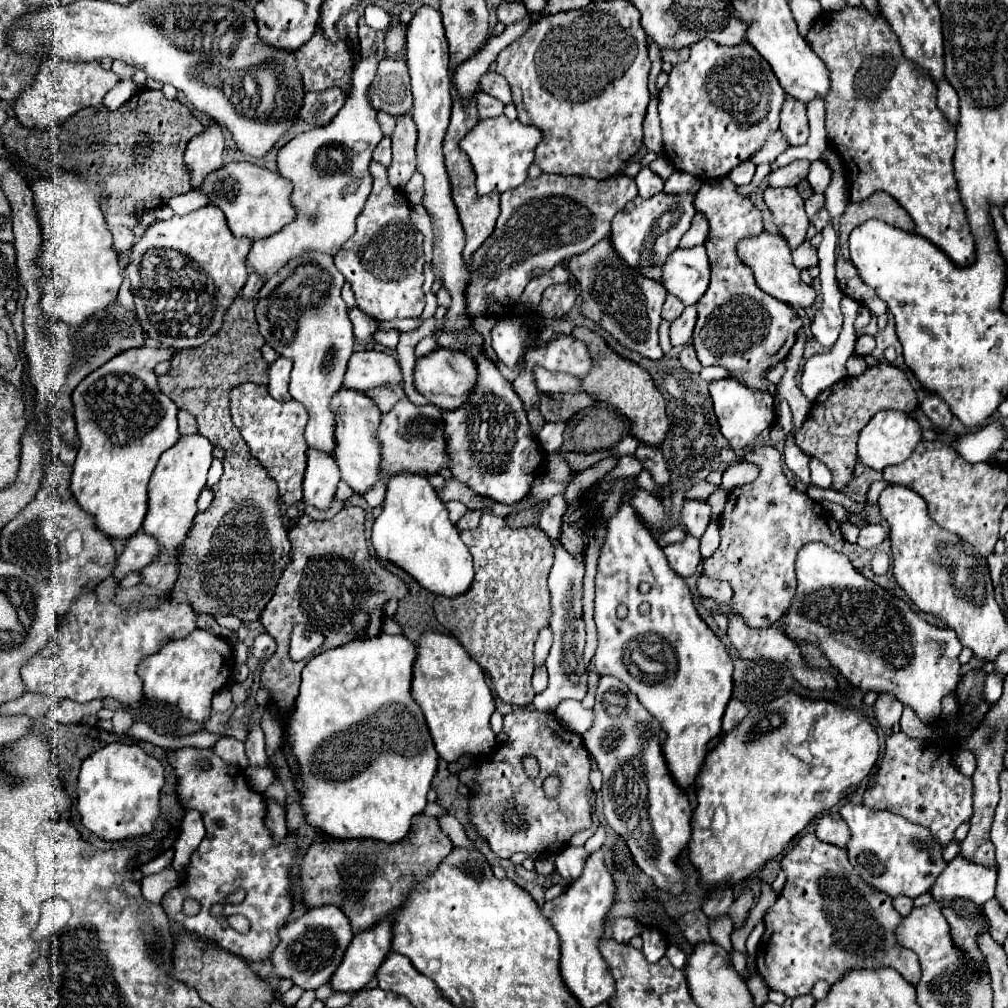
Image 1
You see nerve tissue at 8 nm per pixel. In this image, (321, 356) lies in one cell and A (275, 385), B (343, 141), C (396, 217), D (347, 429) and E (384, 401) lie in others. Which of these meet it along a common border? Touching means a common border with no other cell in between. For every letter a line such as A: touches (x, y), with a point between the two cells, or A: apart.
A: touches (289, 374)
B: touches (297, 256)
C: touches (338, 269)
D: touches (334, 418)
E: apart

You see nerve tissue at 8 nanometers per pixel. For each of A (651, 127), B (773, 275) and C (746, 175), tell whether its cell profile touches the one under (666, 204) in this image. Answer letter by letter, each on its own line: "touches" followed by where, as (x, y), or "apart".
A: apart
B: apart
C: apart

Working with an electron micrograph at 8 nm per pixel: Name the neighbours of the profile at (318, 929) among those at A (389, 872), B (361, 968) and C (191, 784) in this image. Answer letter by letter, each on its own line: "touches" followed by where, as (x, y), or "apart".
A: touches (341, 911)
B: touches (342, 958)
C: touches (278, 940)

